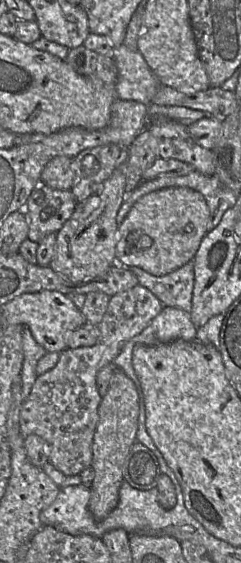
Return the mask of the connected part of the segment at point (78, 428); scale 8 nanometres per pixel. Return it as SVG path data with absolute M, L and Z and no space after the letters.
M137 285L110 298L106 313L97 325L99 338L93 346L80 346L60 352L60 358L54 368L39 375L34 382L28 398L23 402L20 415L20 432L26 438L36 434L48 442L50 446L49 461L63 474L79 475L92 465L92 442L99 420L99 406L102 396L97 388L97 374L106 365L113 363L126 343L149 326L160 314L164 306L147 288Z

